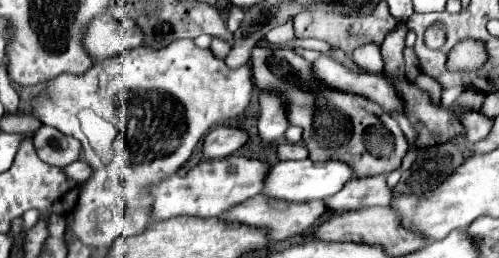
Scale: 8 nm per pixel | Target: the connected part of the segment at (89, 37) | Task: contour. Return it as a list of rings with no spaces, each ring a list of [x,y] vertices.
[[[95,18],[87,26],[83,44],[93,60],[105,60],[109,56],[123,54],[125,50],[143,46],[143,30],[139,30],[139,26],[129,18]]]

